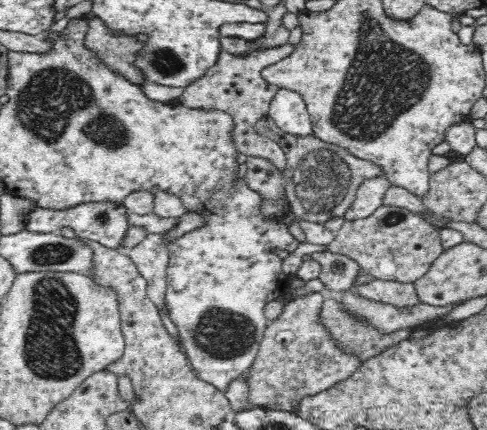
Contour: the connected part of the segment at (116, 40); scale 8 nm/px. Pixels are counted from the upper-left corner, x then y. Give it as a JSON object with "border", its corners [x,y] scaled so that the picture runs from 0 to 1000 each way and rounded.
{"border":[[[181,37],[185,72],[177,81],[177,107],[189,112],[226,158],[255,177],[273,195],[296,195],[285,160],[273,151],[273,137],[294,102],[296,86],[265,86],[265,81],[232,81],[199,42]]]}

